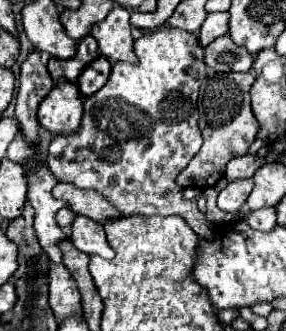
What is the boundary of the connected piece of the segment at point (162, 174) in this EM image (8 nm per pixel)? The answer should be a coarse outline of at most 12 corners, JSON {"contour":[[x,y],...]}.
{"contour":[[159,26],[53,134],[59,182],[123,216],[211,222],[177,174],[201,148],[197,34]]}

